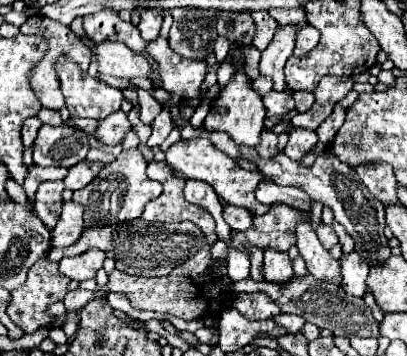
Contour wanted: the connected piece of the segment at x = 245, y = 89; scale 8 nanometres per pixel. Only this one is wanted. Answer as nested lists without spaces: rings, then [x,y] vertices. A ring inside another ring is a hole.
[[[236,72],[232,76],[232,80],[220,90],[218,98],[212,102],[212,108],[204,120],[204,126],[206,126],[206,130],[230,134],[230,138],[234,138],[234,142],[238,142],[242,146],[256,148],[260,132],[264,128],[264,118],[266,118],[266,110],[262,104],[262,96],[252,88],[252,82],[246,74]]]

